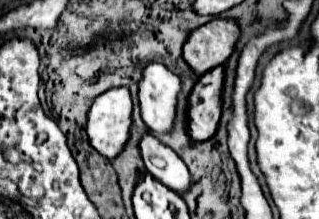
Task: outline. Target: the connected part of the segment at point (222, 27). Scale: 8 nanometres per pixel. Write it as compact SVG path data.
M213 19L191 31L183 45L183 59L195 75L223 65L235 49L239 27L231 19Z

